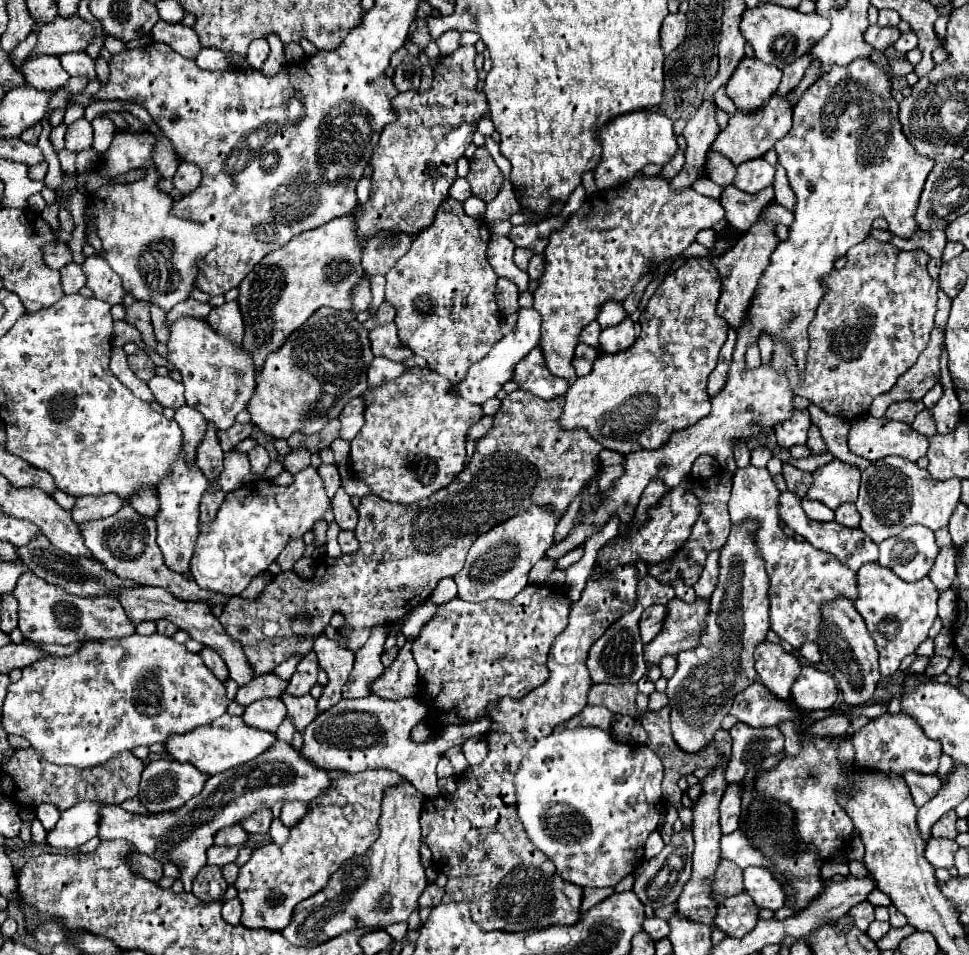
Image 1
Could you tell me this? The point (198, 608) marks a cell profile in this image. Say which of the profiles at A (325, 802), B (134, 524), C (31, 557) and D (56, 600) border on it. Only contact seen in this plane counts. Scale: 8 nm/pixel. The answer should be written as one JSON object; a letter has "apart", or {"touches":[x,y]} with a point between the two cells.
{"A":"apart","B":{"touches":[174,595]},"C":{"touches":[124,585]},"D":{"touches":[123,608]}}

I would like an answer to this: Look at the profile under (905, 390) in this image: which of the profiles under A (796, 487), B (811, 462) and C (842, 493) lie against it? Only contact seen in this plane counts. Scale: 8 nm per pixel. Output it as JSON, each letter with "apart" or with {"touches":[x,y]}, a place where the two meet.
{"A":"apart","B":"apart","C":"apart"}

